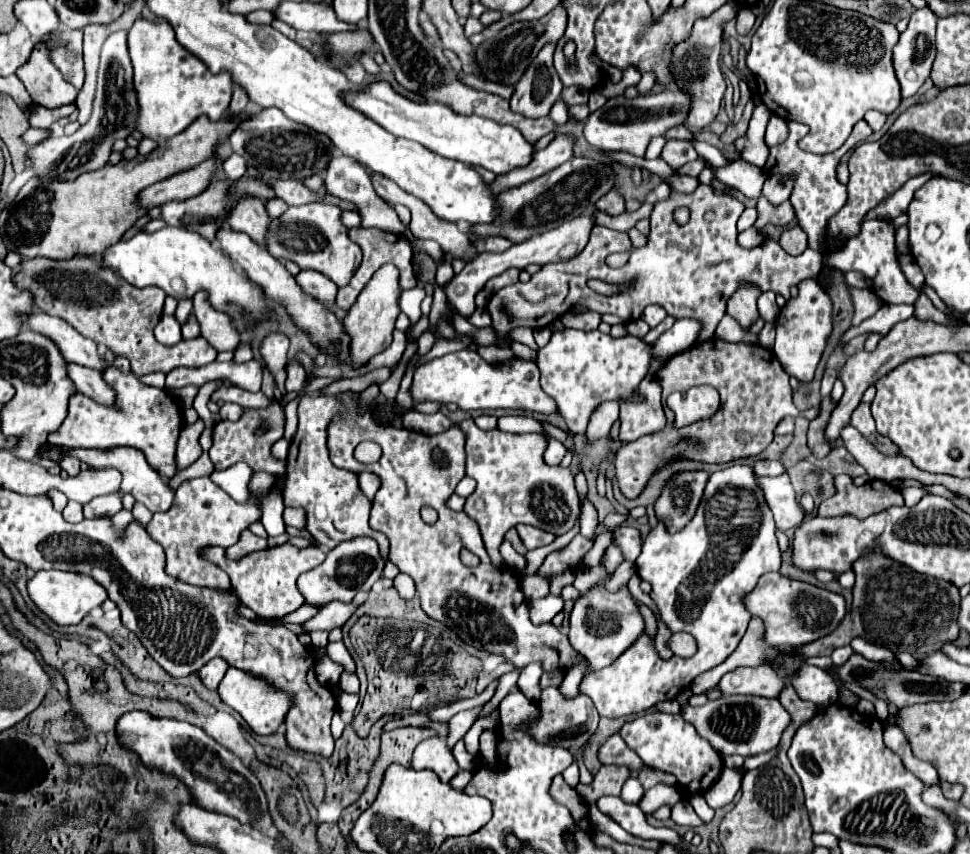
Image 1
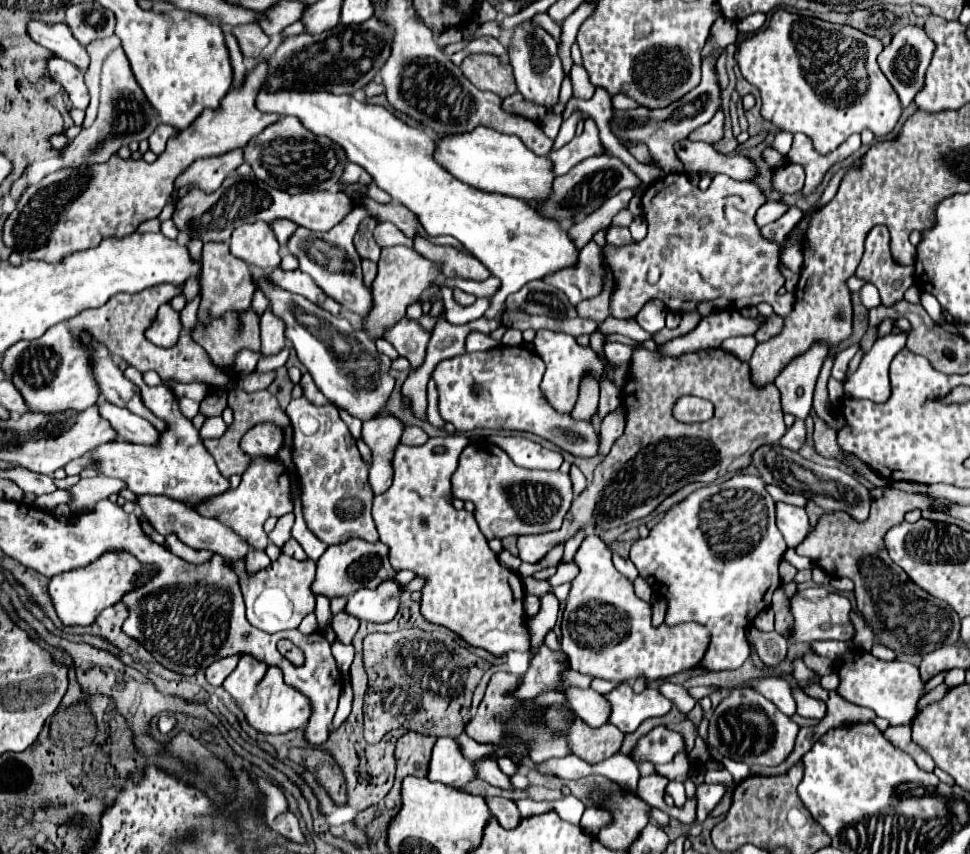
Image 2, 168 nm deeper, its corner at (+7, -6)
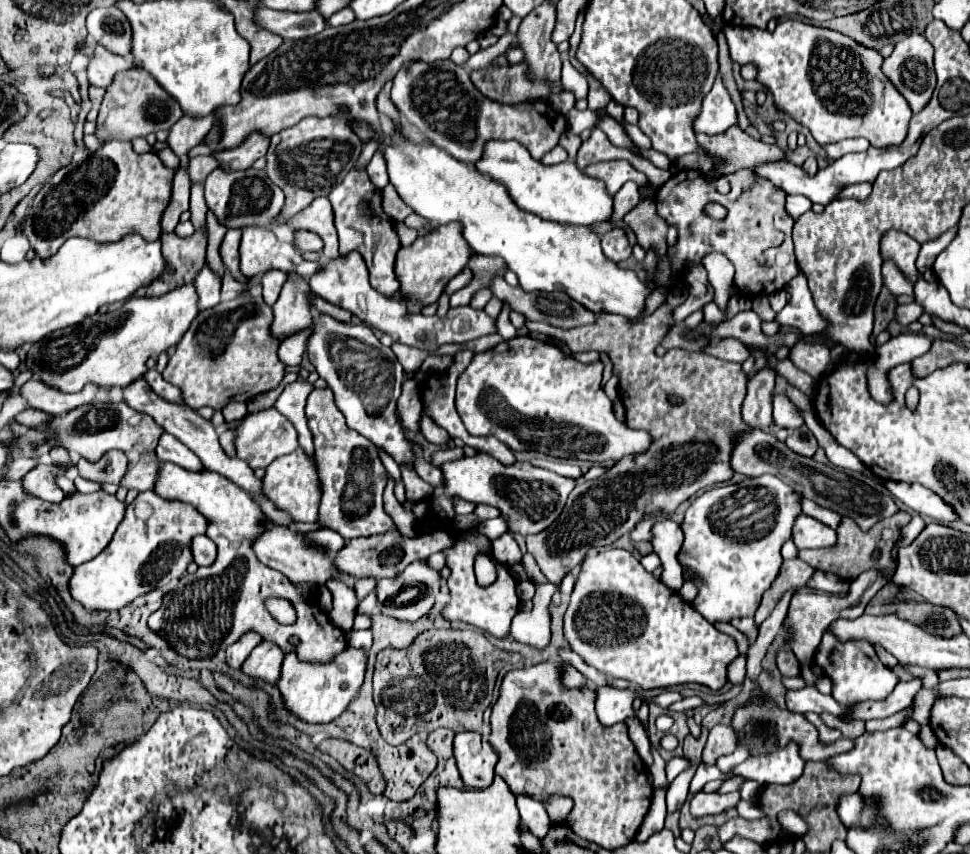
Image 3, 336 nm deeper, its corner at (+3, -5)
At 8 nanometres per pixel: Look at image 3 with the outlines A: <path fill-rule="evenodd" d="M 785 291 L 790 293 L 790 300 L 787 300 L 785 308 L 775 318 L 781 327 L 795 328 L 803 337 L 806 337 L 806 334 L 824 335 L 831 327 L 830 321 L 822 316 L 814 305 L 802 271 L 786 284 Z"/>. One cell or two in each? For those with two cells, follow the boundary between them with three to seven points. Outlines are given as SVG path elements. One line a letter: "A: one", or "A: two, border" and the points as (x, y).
A: one

